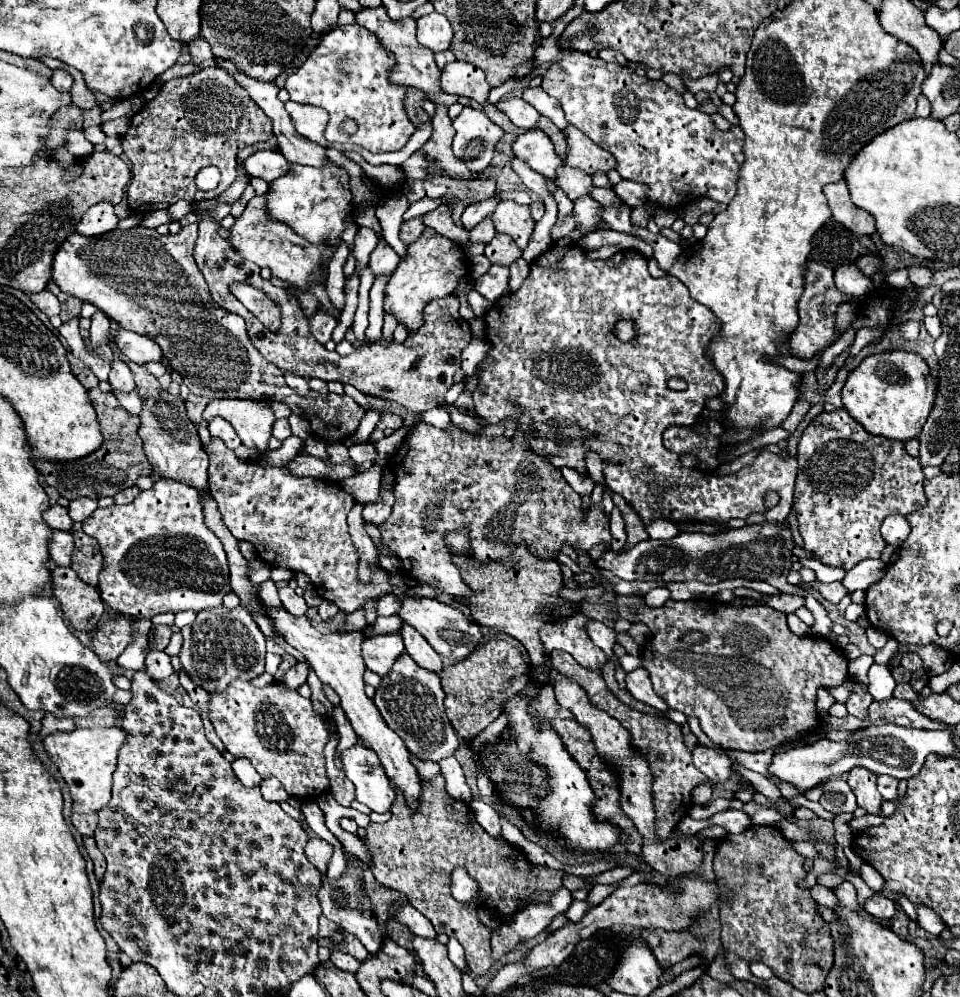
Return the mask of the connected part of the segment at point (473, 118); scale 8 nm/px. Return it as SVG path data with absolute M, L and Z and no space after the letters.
M470 105L462 109L452 125L456 129L452 141L454 155L464 161L472 173L486 169L492 163L494 147L504 131L494 125L482 109L474 109Z

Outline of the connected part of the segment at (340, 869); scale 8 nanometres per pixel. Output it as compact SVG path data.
M334 843L334 855L328 863L328 877L330 879L342 879L344 877L344 871L346 871L346 859L340 851L340 845Z

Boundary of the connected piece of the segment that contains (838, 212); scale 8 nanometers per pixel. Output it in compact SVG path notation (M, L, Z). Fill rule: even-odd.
M846 181L826 185L824 187L824 195L828 199L832 217L840 225L844 225L846 229L854 231L856 235L872 235L872 233L876 233L874 217L868 211L864 211L864 209L860 209L860 207L856 207L852 203Z

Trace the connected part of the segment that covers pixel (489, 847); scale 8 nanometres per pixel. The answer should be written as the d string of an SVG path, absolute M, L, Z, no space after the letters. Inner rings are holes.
M438 773L434 779L422 779L422 795L418 809L412 811L404 793L390 781L396 791L396 801L390 809L392 817L378 825L366 827L366 837L360 841L370 853L370 871L384 887L402 891L408 901L434 925L436 933L452 935L466 951L468 971L474 977L486 975L496 961L492 959L492 929L478 919L478 909L486 907L500 919L512 919L518 911L534 903L534 897L548 893L554 895L562 887L564 871L530 863L528 857L502 837L494 837L480 827L468 803L454 799L446 791L446 781ZM464 867L478 883L476 899L458 903L450 893L452 871Z

